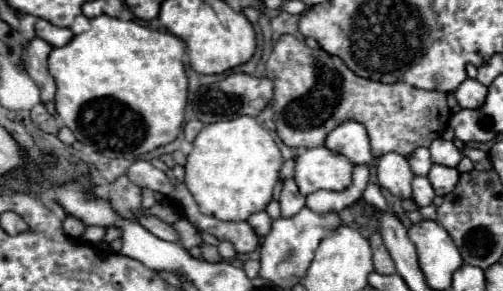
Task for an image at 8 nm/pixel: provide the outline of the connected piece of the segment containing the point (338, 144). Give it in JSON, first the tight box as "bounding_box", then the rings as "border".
{"bounding_box":[325,121,375,165],"border":[[[345,121],[335,127],[327,135],[325,147],[345,155],[353,165],[371,165],[375,161],[369,147],[369,135],[365,127],[357,121]]]}

